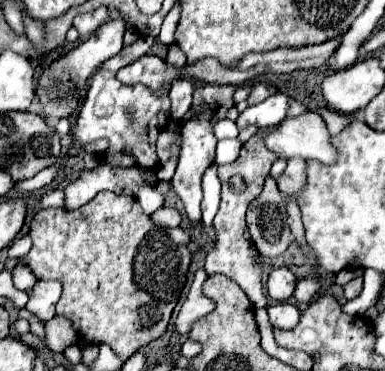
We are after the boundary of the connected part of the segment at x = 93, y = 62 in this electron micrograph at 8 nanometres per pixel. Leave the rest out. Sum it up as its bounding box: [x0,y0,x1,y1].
[36,16,126,118]

